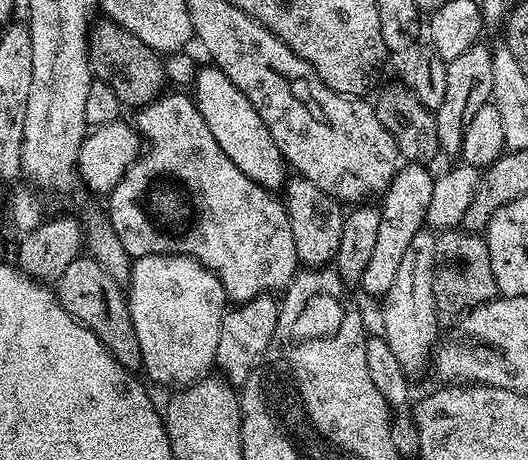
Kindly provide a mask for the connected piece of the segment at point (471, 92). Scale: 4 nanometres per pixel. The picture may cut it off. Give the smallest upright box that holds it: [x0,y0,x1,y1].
[434,41,493,156]

